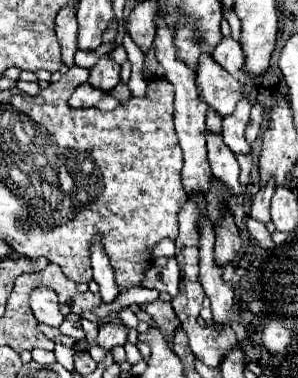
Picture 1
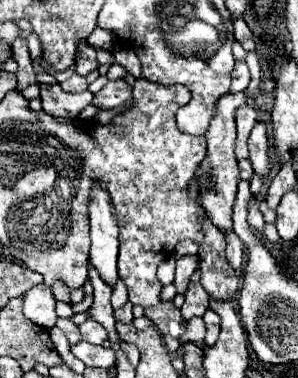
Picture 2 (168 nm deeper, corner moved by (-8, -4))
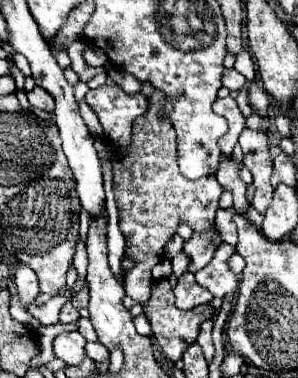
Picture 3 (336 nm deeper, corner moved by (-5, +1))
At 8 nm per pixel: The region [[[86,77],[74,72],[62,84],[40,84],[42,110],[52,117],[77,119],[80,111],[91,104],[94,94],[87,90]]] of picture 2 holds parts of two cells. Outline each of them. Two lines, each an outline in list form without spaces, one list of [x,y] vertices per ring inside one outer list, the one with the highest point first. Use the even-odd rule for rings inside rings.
[[[74,72],[69,79],[65,79],[61,87],[64,91],[69,91],[70,93],[82,92],[87,90],[89,83],[86,81],[86,77],[81,77],[78,73]]]
[[[40,84],[42,110],[52,117],[77,119],[80,111],[91,104],[94,94],[88,90],[70,93],[64,91],[61,84]]]

